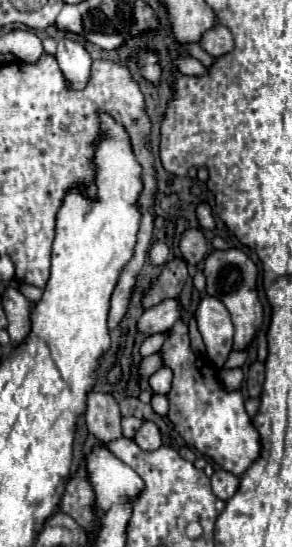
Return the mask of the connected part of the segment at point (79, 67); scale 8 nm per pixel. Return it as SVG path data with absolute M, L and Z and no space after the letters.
M62 38L58 42L56 60L58 60L62 72L66 74L70 88L80 90L82 86L86 86L86 78L90 74L92 58L90 58L90 54L82 42L72 40L72 38Z

